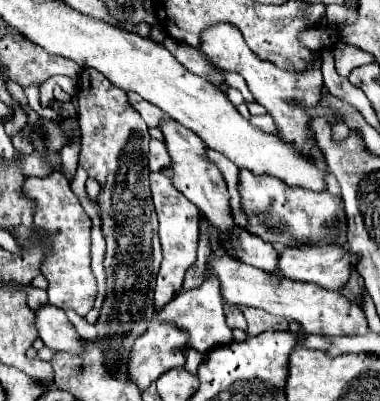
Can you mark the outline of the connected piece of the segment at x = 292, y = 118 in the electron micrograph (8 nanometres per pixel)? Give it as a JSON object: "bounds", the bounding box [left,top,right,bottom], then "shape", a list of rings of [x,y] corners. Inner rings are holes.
{"bounds":[200,24,322,152],"shape":[[[214,24],[214,26],[208,26],[206,30],[202,30],[200,34],[200,52],[204,56],[210,58],[210,62],[220,68],[220,70],[226,70],[226,72],[236,72],[240,74],[250,92],[254,94],[254,98],[258,100],[258,104],[262,104],[268,114],[276,120],[278,128],[280,128],[280,138],[284,142],[290,142],[294,146],[298,146],[298,150],[302,152],[310,152],[312,146],[316,144],[312,138],[310,138],[310,130],[308,130],[308,118],[306,118],[306,106],[316,106],[320,100],[322,100],[322,72],[320,72],[320,60],[314,58],[310,70],[306,74],[290,74],[286,70],[278,70],[274,64],[270,62],[264,62],[260,60],[244,42],[240,30],[236,30],[236,26],[232,24]],[[290,100],[296,100],[298,106],[290,106],[288,102]]]}

